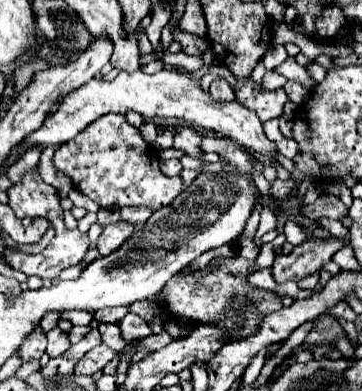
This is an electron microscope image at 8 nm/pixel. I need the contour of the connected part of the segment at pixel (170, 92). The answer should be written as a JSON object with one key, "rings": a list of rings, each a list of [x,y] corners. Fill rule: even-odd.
{"rings":[[[162,69],[154,75],[146,75],[144,71],[134,71],[134,73],[122,71],[112,81],[94,77],[92,81],[88,81],[88,85],[82,85],[74,93],[68,93],[68,97],[64,97],[60,101],[58,111],[48,115],[44,125],[40,129],[36,129],[34,133],[30,133],[30,137],[20,141],[16,147],[24,149],[24,151],[30,151],[34,147],[40,147],[40,149],[58,147],[58,145],[74,139],[78,133],[82,133],[98,117],[102,117],[106,113],[128,113],[128,111],[136,111],[144,119],[150,119],[150,121],[176,117],[176,119],[196,123],[200,127],[206,127],[206,129],[212,129],[220,135],[236,139],[240,145],[252,149],[256,155],[262,155],[262,157],[270,159],[274,165],[280,167],[280,161],[278,161],[280,153],[276,149],[276,143],[266,137],[264,127],[262,127],[256,113],[248,111],[238,101],[216,103],[216,101],[210,99],[208,93],[202,93],[198,81],[190,81],[182,73],[168,71],[168,69]]]}

